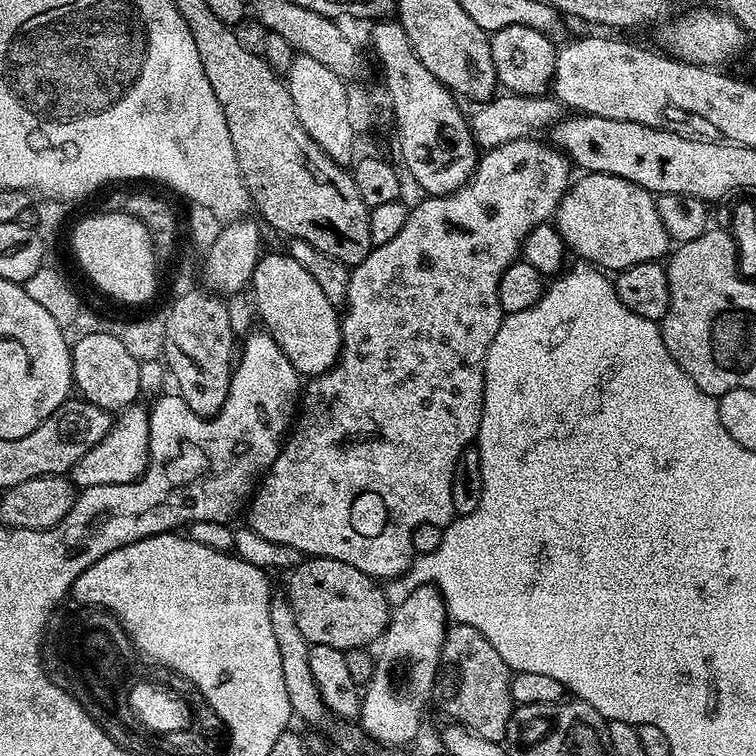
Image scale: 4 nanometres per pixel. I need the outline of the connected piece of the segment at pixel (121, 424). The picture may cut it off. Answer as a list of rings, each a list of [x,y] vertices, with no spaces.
[[[133,406],[123,409],[113,419],[112,429],[72,467],[70,479],[77,489],[107,484],[133,484],[148,468],[148,408]]]

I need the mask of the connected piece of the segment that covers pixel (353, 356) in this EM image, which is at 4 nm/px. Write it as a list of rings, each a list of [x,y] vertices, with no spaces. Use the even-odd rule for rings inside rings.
[[[540,138],[515,140],[487,149],[477,159],[472,177],[457,192],[424,198],[417,208],[409,211],[402,230],[398,230],[390,242],[375,245],[363,262],[351,269],[348,299],[340,321],[340,358],[329,372],[309,379],[303,385],[294,427],[247,505],[247,527],[251,531],[266,538],[266,542],[284,544],[305,557],[334,558],[338,562],[346,562],[346,566],[354,566],[354,570],[362,570],[362,574],[371,576],[377,582],[391,582],[403,576],[412,565],[412,536],[416,528],[423,524],[444,528],[452,523],[456,516],[452,497],[454,466],[462,450],[469,448],[480,432],[484,405],[484,363],[490,342],[494,342],[494,334],[498,334],[498,326],[506,315],[498,302],[498,282],[502,282],[502,274],[521,255],[526,234],[534,226],[555,217],[560,199],[570,187],[568,175],[571,172],[574,168],[568,157],[559,148],[552,147],[551,143],[544,141],[543,144]]]

